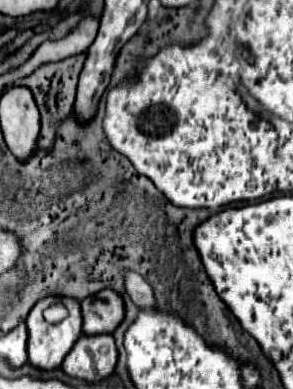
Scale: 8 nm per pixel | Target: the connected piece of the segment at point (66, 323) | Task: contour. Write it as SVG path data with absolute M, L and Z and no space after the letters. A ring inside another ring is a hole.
M41 298L27 316L29 328L29 362L43 370L59 368L67 352L81 336L81 308L75 298L69 298L69 316L63 322L49 324L43 318L43 310L51 304L49 298Z

